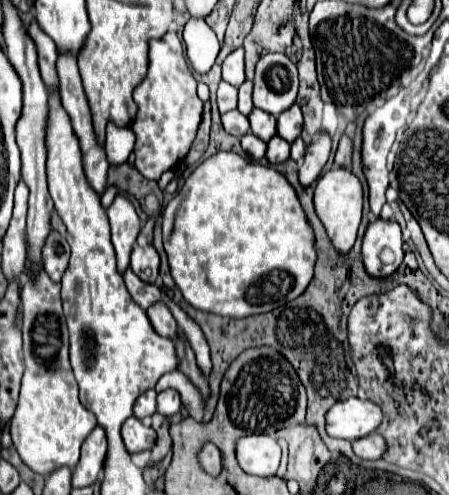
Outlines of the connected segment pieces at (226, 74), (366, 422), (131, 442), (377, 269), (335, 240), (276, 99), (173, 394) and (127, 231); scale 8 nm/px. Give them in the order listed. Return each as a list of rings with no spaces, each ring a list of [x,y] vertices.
[[[235,49],[225,61],[223,61],[223,81],[231,83],[233,87],[241,87],[245,81],[245,67],[243,67],[243,49]]]
[[[359,397],[337,401],[325,415],[329,437],[355,441],[373,433],[381,423],[381,407]]]
[[[129,417],[123,423],[121,435],[129,453],[149,451],[155,445],[155,431],[151,427],[145,427],[137,417]]]
[[[375,219],[363,237],[363,263],[371,277],[391,275],[403,261],[403,239],[397,221]]]
[[[333,169],[327,171],[323,177],[319,177],[317,187],[315,187],[315,213],[321,219],[329,241],[333,243],[335,251],[339,255],[347,255],[353,245],[355,245],[355,237],[357,237],[357,229],[361,223],[361,209],[363,209],[363,189],[359,179],[347,171],[347,169]]]
[[[267,53],[255,69],[253,103],[275,117],[287,111],[297,99],[297,67],[283,53]]]
[[[167,389],[163,393],[157,395],[157,407],[159,407],[159,413],[165,415],[165,417],[171,417],[175,415],[179,409],[181,409],[181,397],[175,389]]]
[[[117,195],[111,207],[107,209],[111,223],[111,241],[117,253],[117,267],[123,275],[129,269],[129,257],[139,235],[139,217],[135,207],[123,195]]]

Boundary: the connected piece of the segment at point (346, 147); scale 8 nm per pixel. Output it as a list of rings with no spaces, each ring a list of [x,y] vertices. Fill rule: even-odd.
[[[345,135],[339,141],[337,153],[335,153],[335,165],[337,167],[351,167],[351,139],[347,139]]]

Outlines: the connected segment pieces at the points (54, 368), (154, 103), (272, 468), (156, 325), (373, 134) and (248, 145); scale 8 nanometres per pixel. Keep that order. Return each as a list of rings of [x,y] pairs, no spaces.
[[[39,271],[35,281],[23,285],[21,293],[25,373],[9,433],[23,463],[39,475],[49,475],[57,467],[77,465],[81,443],[97,427],[95,415],[79,401],[79,387],[69,365],[69,337],[59,289],[61,283],[53,283],[45,271]]]
[[[167,33],[165,37],[153,39],[149,43],[149,71],[147,71],[147,77],[143,79],[143,83],[135,89],[133,99],[139,105],[137,117],[131,123],[131,129],[137,135],[135,165],[143,177],[157,181],[161,177],[161,173],[173,169],[177,163],[181,163],[185,159],[185,155],[189,153],[189,149],[197,137],[197,129],[199,129],[201,115],[203,115],[203,101],[197,97],[197,81],[193,77],[189,63],[187,63],[183,45],[175,33]]]
[[[245,435],[235,447],[241,469],[249,475],[271,477],[275,475],[281,459],[281,447],[269,435]]]
[[[155,303],[147,309],[147,317],[153,325],[153,329],[163,335],[163,337],[169,337],[171,341],[175,341],[179,337],[179,327],[171,315],[171,311],[167,309],[165,303]]]
[[[403,89],[399,95],[395,95],[393,99],[389,99],[385,105],[381,105],[379,109],[375,109],[363,125],[363,147],[361,147],[361,157],[363,157],[363,173],[369,185],[369,205],[371,211],[375,213],[375,217],[379,217],[381,207],[385,205],[385,189],[389,185],[389,171],[387,171],[387,153],[395,141],[395,133],[401,125],[405,125],[407,121],[407,113],[409,113],[409,99],[411,99],[411,89]]]
[[[247,133],[243,139],[241,139],[241,147],[247,155],[251,155],[255,161],[261,161],[265,157],[265,151],[267,151],[267,143],[261,141],[259,137],[255,137],[253,133]]]

